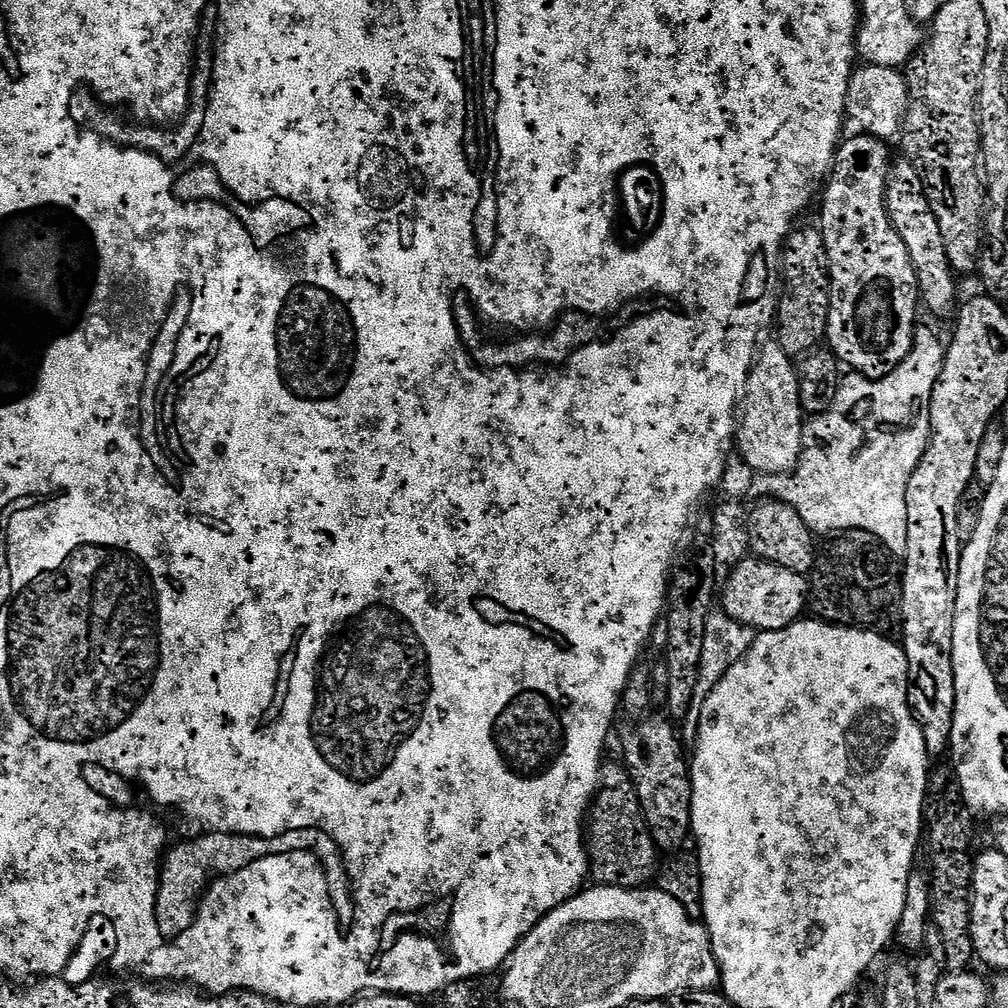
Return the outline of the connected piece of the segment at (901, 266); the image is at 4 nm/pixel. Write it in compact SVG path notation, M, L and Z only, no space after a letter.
M855 135L849 140L847 137L837 147L830 175L823 185L824 201L820 204L818 227L828 255L828 277L832 280L832 306L828 310L826 344L841 365L848 367L849 364L852 367L849 369L860 374L876 374L895 368L910 354L918 327L916 307L919 309L922 301L906 242L902 242L893 226L888 216L888 204L884 201L893 153L888 153L889 145L877 136Z

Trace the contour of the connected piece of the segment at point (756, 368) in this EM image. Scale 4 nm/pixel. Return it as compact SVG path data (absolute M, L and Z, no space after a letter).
M778 342L771 343L765 343L759 349L749 373L748 386L742 396L743 408L738 416L736 440L738 456L740 452L741 458L753 468L753 473L779 476L791 473L800 460L806 413L800 404L797 365Z

